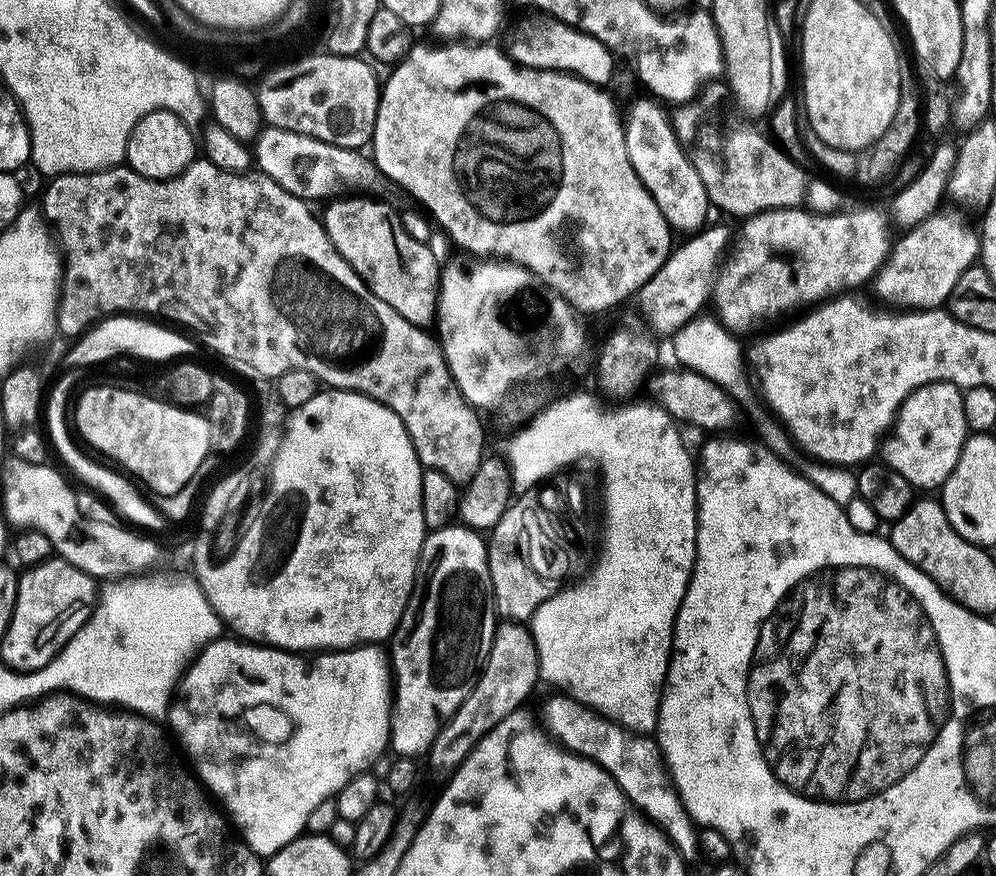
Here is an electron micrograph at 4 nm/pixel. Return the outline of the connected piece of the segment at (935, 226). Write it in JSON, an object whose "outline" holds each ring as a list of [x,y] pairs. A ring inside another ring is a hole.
{"outline":[[[933,214],[920,224],[907,229],[900,241],[891,245],[890,251],[874,276],[876,292],[888,304],[901,304],[904,310],[936,310],[947,301],[948,295],[954,290],[958,278],[967,268],[977,263],[980,254],[980,238],[958,220],[948,216]]]}

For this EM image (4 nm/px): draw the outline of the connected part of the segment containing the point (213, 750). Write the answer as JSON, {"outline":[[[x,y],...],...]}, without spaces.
{"outline":[[[217,638],[204,649],[188,665],[178,684],[178,691],[169,707],[166,717],[167,723],[172,723],[171,731],[176,731],[175,739],[184,743],[188,751],[187,759],[194,765],[194,771],[202,781],[205,789],[223,807],[230,817],[231,823],[238,829],[245,844],[261,858],[271,858],[282,846],[286,846],[306,829],[306,818],[318,807],[323,800],[330,800],[336,793],[346,786],[361,772],[367,772],[372,763],[383,754],[384,748],[389,747],[392,734],[392,708],[394,705],[394,673],[390,667],[387,655],[379,652],[376,646],[357,646],[347,650],[328,650],[323,654],[316,654],[307,664],[303,655],[289,652],[283,648],[269,648],[255,642],[241,642],[236,638],[224,640]]]}

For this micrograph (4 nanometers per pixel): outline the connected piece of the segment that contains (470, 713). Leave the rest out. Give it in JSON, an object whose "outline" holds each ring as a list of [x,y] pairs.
{"outline":[[[500,622],[490,646],[490,654],[480,671],[474,690],[462,702],[452,719],[445,724],[443,731],[436,736],[426,760],[436,768],[455,770],[472,752],[481,738],[502,718],[521,707],[520,704],[532,692],[536,680],[541,679],[540,659],[536,653],[536,636],[531,627],[524,622]]]}

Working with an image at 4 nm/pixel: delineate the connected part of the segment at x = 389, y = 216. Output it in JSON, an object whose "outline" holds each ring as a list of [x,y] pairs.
{"outline":[[[356,198],[333,199],[324,216],[322,212],[322,223],[332,245],[386,306],[398,310],[412,324],[428,326],[431,320],[433,323],[438,316],[442,268],[436,265],[431,247],[406,234],[397,209],[380,200],[352,199]]]}

